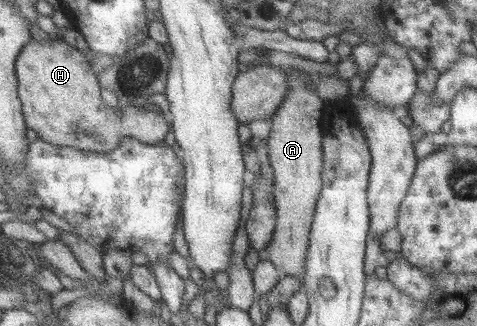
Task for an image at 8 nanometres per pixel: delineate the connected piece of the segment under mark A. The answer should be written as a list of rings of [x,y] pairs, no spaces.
[[[290,71],[291,94],[273,121],[269,138],[269,158],[276,176],[275,202],[279,212],[279,226],[269,248],[260,252],[275,267],[287,275],[305,280],[308,274],[308,254],[311,249],[312,232],[315,231],[319,201],[324,191],[324,132],[322,120],[326,102],[318,93],[304,92],[304,82],[296,80],[298,72]]]

